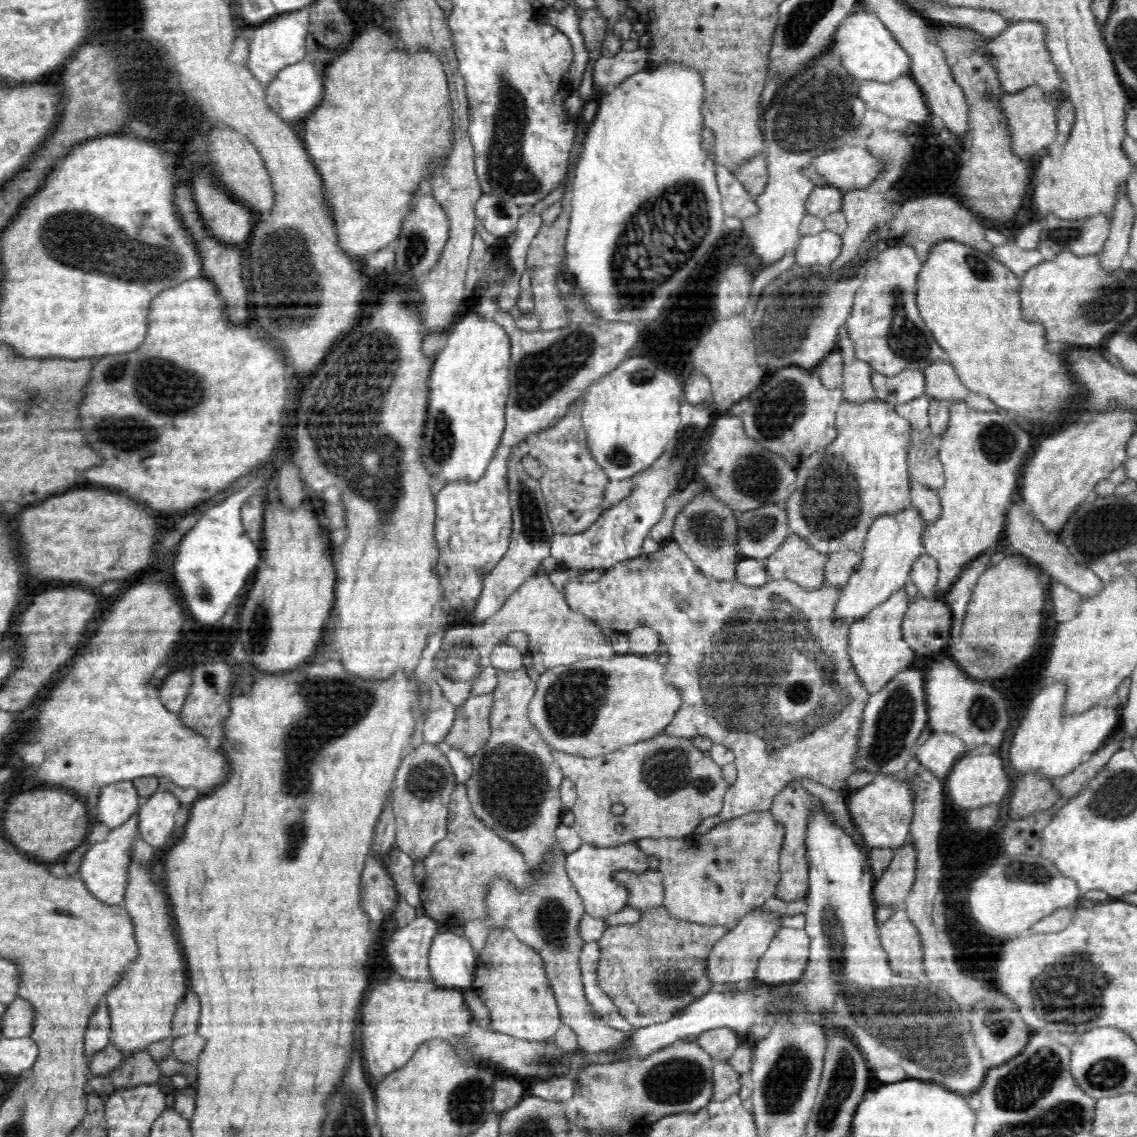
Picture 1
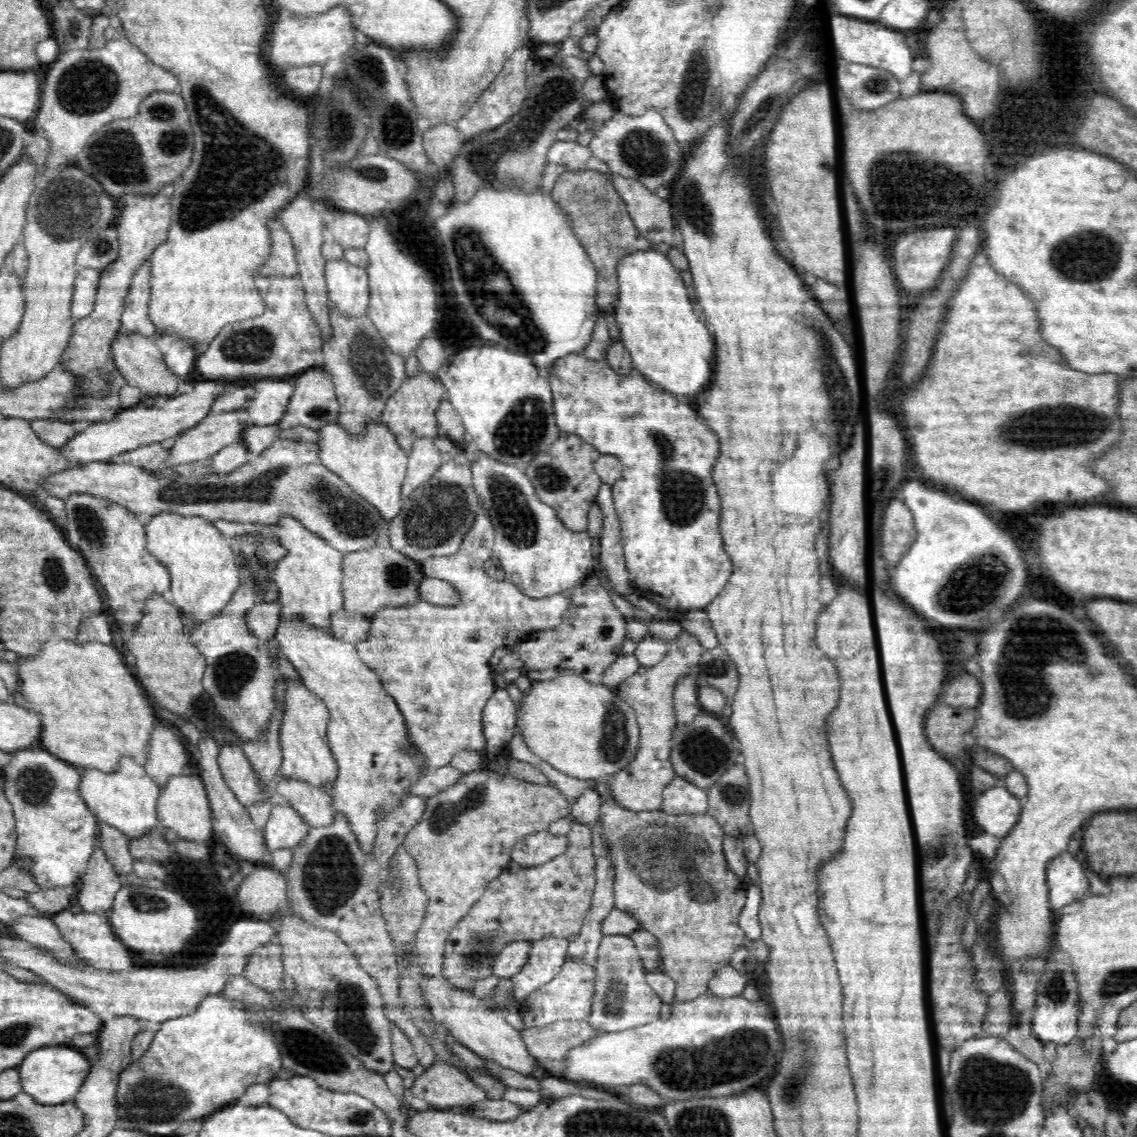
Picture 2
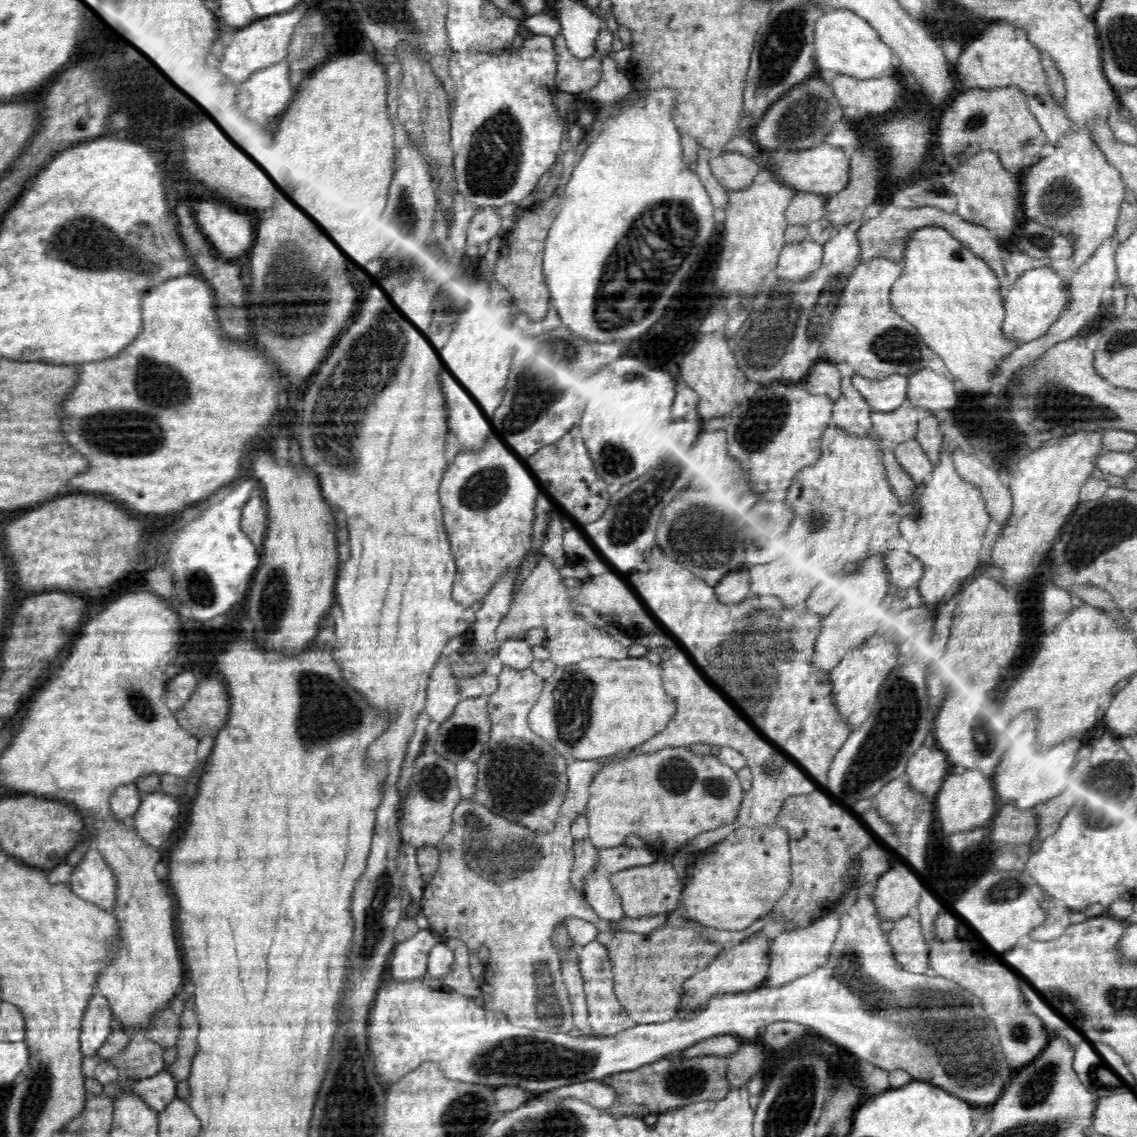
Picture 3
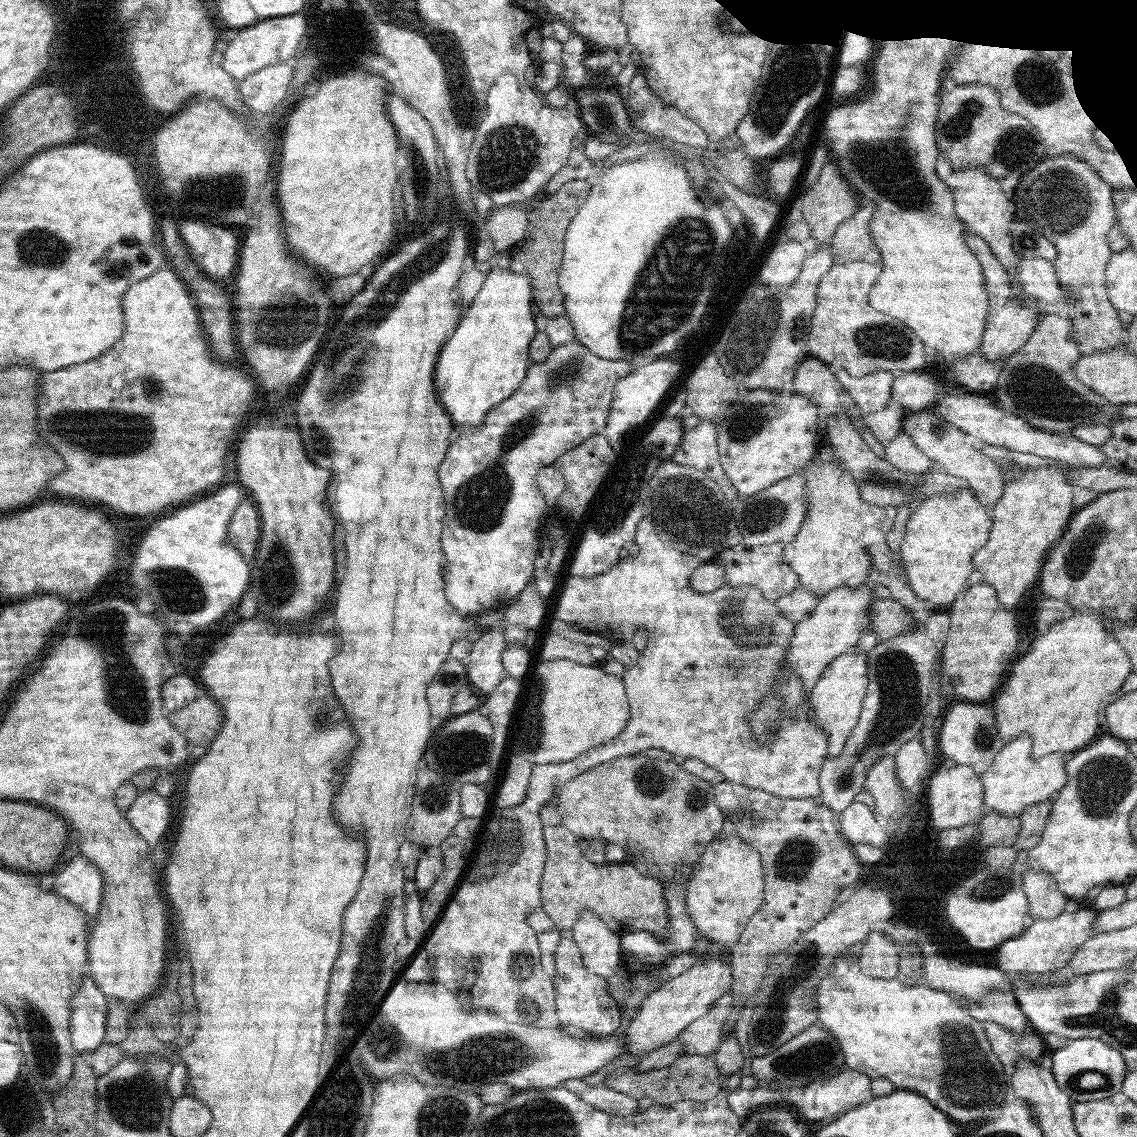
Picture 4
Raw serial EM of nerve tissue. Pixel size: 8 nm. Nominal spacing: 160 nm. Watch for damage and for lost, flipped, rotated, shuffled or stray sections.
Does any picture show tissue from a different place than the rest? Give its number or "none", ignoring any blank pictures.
none

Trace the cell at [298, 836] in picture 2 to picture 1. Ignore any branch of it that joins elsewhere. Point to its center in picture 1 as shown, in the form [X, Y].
[884, 809]

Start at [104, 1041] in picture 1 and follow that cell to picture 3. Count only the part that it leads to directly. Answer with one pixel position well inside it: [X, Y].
[96, 1025]

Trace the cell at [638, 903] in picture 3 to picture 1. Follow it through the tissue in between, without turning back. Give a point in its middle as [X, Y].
[647, 891]

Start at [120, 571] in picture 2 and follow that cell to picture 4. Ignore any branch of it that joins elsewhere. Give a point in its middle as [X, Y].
[1036, 509]

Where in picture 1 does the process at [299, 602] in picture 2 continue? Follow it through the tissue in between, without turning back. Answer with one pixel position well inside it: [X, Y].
[841, 489]

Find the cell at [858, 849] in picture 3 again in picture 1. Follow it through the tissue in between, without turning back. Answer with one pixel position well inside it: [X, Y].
[790, 806]

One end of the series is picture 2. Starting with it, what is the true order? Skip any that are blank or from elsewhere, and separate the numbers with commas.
2, 4, 3, 1

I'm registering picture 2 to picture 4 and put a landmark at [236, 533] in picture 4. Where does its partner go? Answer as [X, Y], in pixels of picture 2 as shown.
[894, 530]

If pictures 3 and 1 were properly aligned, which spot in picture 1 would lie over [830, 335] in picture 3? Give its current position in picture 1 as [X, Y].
[838, 335]

